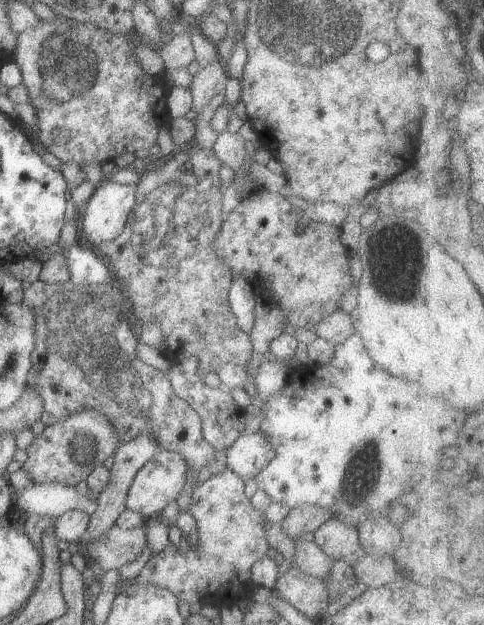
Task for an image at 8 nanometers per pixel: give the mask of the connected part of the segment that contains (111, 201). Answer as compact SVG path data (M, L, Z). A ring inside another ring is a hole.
M104 177L96 186L94 194L86 202L86 210L82 219L82 229L80 239L86 242L91 248L95 249L102 243L114 240L122 231L125 230L129 220L130 209L136 202L137 185L121 185L109 177Z

